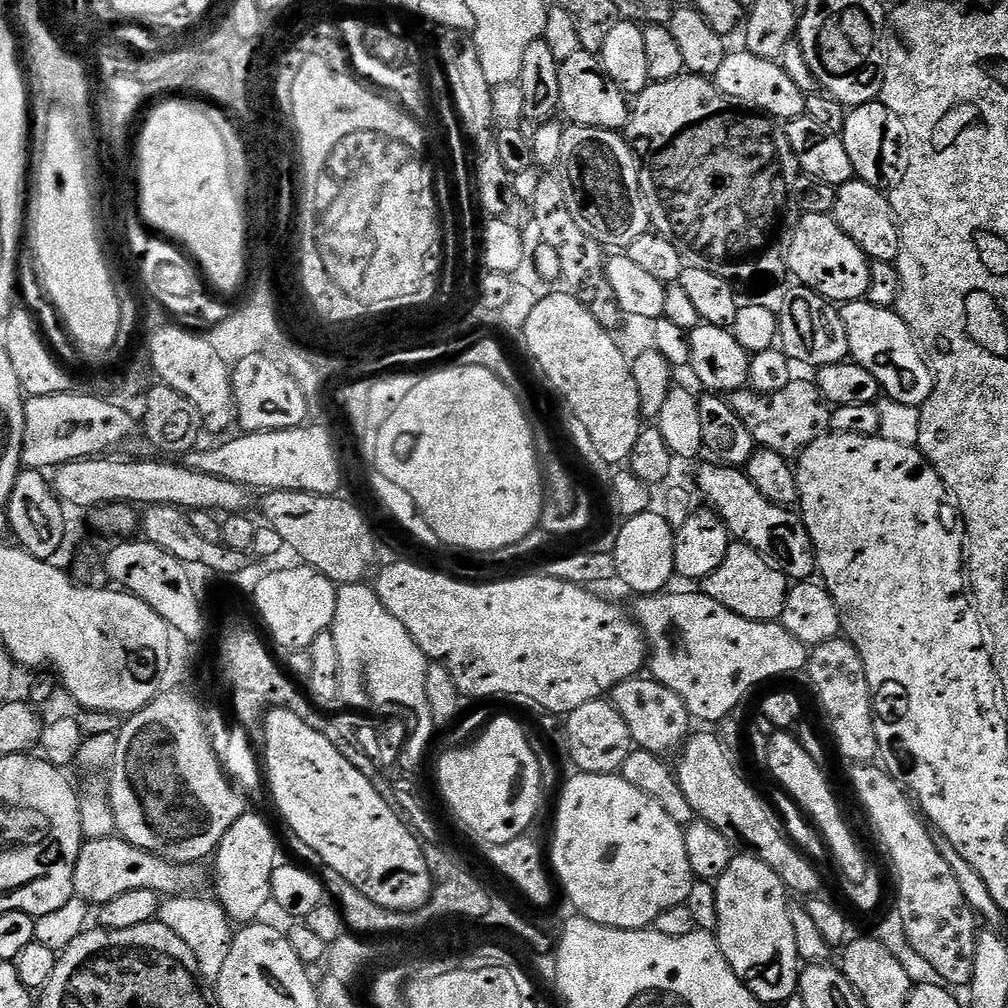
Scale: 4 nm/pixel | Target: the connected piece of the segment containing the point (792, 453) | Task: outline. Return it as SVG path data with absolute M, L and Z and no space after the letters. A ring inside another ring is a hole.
M793 378L782 390L762 394L751 386L739 388L727 397L728 404L738 414L742 426L750 430L750 438L761 448L774 450L789 458L799 457L819 436L825 435L832 427L832 408L818 386L811 379Z

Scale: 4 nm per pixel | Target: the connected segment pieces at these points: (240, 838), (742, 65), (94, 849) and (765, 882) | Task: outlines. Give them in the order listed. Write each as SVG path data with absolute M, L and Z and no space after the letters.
M252 810L245 811L244 816L238 818L238 822L234 822L234 826L230 826L230 830L226 830L222 842L214 853L215 860L216 892L214 892L214 898L224 907L229 920L233 922L255 921L259 917L256 915L272 900L272 879L278 857L276 857L276 836L272 833L271 826L262 817L255 816Z
M747 50L739 51L729 51L727 58L722 62L722 67L714 77L717 90L726 94L729 101L753 113L770 116L780 122L796 120L799 116L803 116L806 94L801 88L794 86L794 81L790 79L790 74L786 74L783 63L758 58Z
M113 834L97 840L85 840L80 846L78 862L74 866L74 893L89 905L99 906L126 894L126 890L154 890L161 894L184 894L196 884L199 867L174 864L160 856L150 854L119 835Z
M755 854L747 855L733 855L730 866L726 866L726 874L722 874L719 880L715 881L718 926L714 935L734 974L738 974L738 978L751 990L761 1005L780 1006L791 996L797 995L802 971L798 946L794 946L794 925L790 923L790 893L782 878L778 878L778 874L774 874L774 870L766 866L766 862L762 862Z

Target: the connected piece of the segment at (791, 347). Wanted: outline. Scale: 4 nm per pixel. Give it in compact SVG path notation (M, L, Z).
M803 286L795 287L785 294L784 301L781 302L780 308L778 307L778 340L785 355L796 364L797 362L809 364L809 369L812 370L849 359L848 335L846 334L846 326L840 317L840 308L831 300L825 300L814 290Z

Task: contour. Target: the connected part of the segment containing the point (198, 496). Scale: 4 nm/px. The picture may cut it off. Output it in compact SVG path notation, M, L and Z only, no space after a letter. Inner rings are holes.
M89 458L61 464L51 473L52 491L60 499L61 504L72 508L93 510L101 505L128 504L133 506L155 506L172 504L175 508L185 510L200 509L213 514L244 514L252 504L253 493L238 482L226 482L226 478L214 478L214 474L202 474L198 470L190 470L182 462L159 464L156 460L108 460L112 458Z

